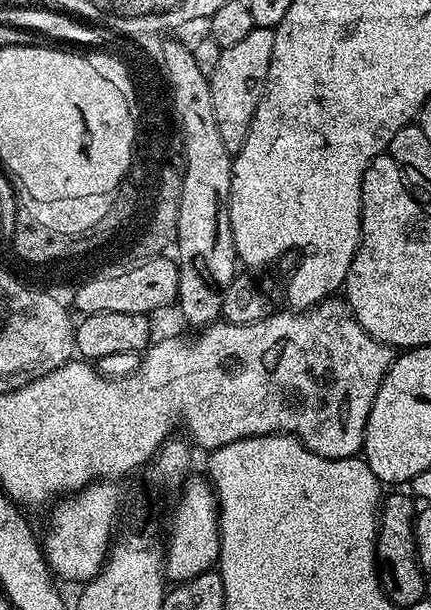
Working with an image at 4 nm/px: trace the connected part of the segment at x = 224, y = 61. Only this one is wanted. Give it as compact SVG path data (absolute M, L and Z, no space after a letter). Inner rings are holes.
M253 27L242 42L229 48L220 49L218 66L214 74L208 77L210 98L214 98L214 118L222 134L222 142L229 146L239 146L248 137L258 102L268 82L270 58L274 54L274 31L270 28Z

